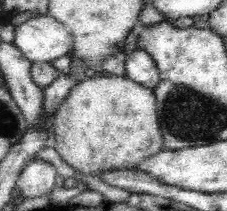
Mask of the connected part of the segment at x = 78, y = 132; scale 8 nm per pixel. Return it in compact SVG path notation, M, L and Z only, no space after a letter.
M127 75L81 78L55 110L52 145L68 166L86 176L100 177L109 171L135 169L148 156L156 155L160 150L165 149L156 108L155 91L148 86L134 82Z

